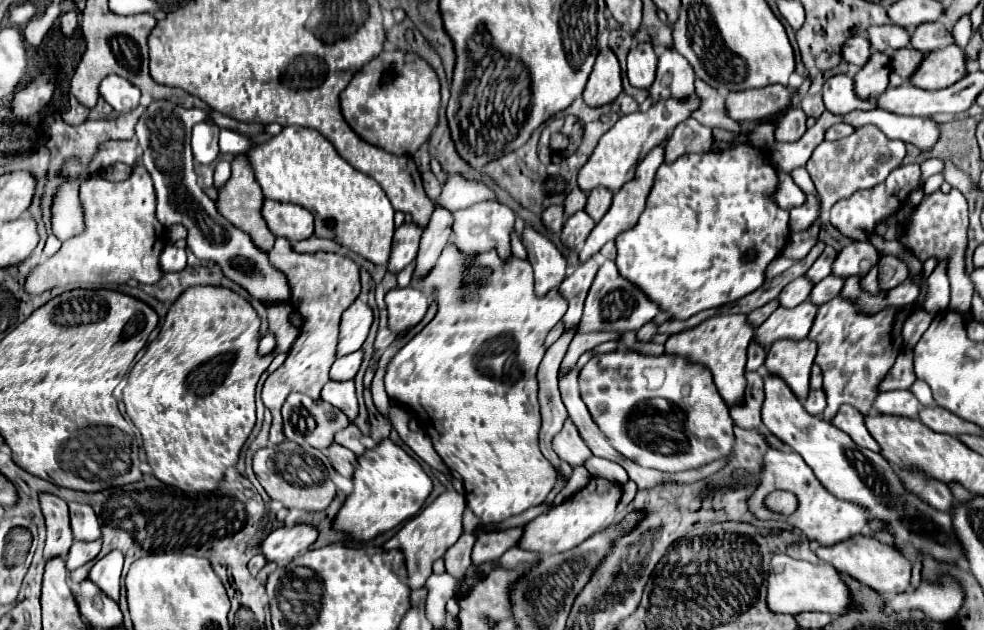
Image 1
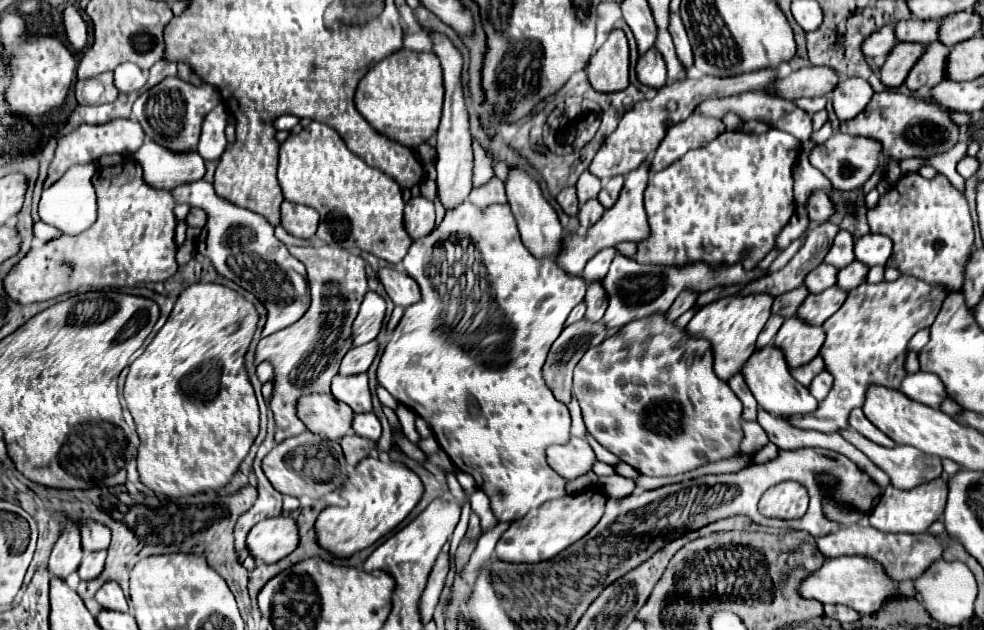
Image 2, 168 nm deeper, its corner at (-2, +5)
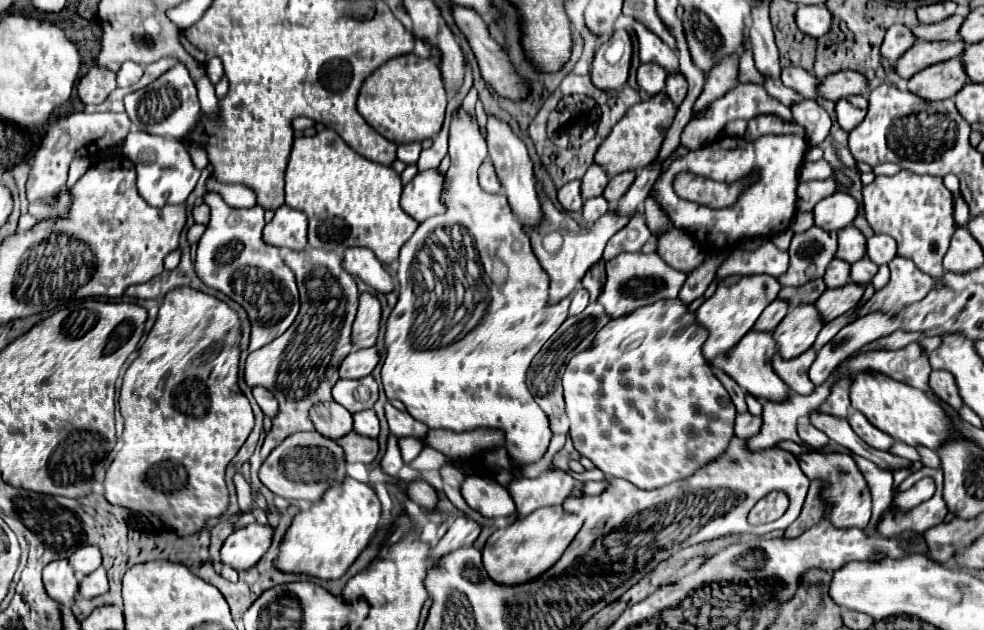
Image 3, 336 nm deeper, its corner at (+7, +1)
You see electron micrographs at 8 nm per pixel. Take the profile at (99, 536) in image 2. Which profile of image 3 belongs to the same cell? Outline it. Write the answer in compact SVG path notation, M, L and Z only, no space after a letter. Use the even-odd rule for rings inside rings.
M82 546L80 550L76 550L70 558L68 558L68 564L72 566L72 570L80 576L88 576L92 574L100 564L102 564L102 558L100 558L100 550L96 546Z

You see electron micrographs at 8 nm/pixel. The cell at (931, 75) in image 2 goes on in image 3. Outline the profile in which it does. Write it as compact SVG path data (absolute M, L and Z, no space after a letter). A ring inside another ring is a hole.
M952 58L940 64L932 64L908 80L908 90L924 100L954 98L960 88L968 84L962 58Z

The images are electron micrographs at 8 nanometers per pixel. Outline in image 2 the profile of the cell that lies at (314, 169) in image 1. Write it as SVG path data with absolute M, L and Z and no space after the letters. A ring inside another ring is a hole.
M311 122L301 132L291 134L285 142L281 142L277 180L283 190L285 200L311 206L319 212L321 220L319 220L317 238L323 240L325 244L337 244L343 248L357 246L365 252L375 254L377 258L387 260L389 264L397 264L405 258L405 254L411 246L411 238L407 236L407 232L403 228L403 206L405 204L401 198L399 184L393 182L393 178L389 178L381 170L367 166L353 152L349 152L345 142L341 140L341 136L327 124Z

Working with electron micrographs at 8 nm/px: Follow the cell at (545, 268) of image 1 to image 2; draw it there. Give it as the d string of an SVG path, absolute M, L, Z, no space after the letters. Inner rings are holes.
M509 170L509 180L507 180L505 188L507 188L507 198L509 198L511 212L515 214L515 220L517 220L519 232L521 232L521 240L525 242L529 252L535 258L557 258L557 250L559 250L561 240L563 240L563 230L561 230L557 212L543 198L537 182L533 182L521 170Z

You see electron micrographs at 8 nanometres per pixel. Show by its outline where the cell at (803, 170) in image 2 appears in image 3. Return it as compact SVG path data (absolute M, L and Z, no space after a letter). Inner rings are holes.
M818 180L818 182L800 182L798 186L798 210L808 212L814 208L816 202L820 202L826 196L832 196L836 192L836 180Z

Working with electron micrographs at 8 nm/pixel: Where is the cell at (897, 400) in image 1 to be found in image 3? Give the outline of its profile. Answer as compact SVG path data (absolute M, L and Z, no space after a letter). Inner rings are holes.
M932 370L930 376L930 386L936 392L938 398L942 398L944 402L948 402L952 408L960 410L964 406L958 390L956 390L956 382L952 378L952 374L948 374L946 370Z

